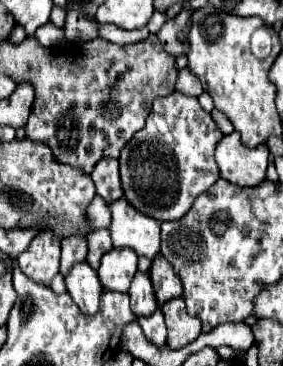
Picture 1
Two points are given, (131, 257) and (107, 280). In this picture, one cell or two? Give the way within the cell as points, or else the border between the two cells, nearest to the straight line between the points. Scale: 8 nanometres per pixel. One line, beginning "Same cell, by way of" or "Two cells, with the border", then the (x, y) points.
Same cell, by way of (106, 276)

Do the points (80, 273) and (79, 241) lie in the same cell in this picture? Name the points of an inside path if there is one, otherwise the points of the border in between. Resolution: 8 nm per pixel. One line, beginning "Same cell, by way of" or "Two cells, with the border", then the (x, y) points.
Two cells, with the border (64, 276), (66, 275), (66, 271), (68, 271), (68, 269), (70, 269), (70, 267), (73, 266), (74, 263), (86, 261)

